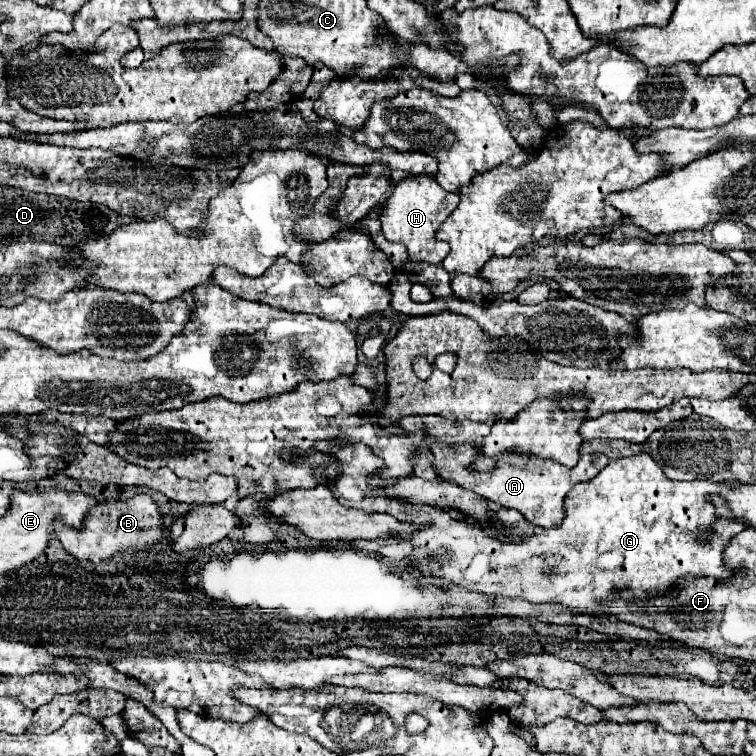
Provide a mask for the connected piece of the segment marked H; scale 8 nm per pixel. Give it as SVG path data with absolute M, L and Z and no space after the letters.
M408 174L404 180L396 184L390 198L384 204L382 212L382 232L386 240L400 242L408 248L408 256L412 260L426 260L430 264L440 264L448 254L448 244L434 240L434 232L438 226L450 216L450 212L458 206L458 194L446 192L436 180L430 176L412 176Z

